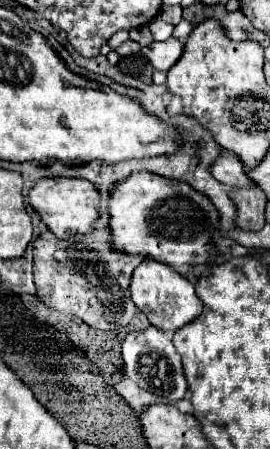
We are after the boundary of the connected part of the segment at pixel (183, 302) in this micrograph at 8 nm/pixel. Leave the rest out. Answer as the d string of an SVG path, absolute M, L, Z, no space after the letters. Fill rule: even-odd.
M149 258L135 268L129 292L133 304L149 318L149 322L167 334L173 334L187 322L195 320L203 308L201 300L195 294L195 286L187 278L179 276L173 268L167 268L167 264L159 264Z

